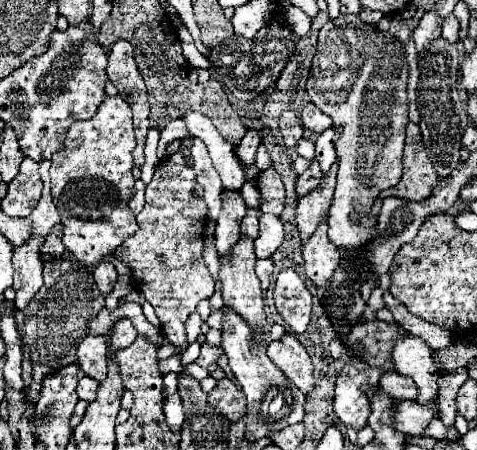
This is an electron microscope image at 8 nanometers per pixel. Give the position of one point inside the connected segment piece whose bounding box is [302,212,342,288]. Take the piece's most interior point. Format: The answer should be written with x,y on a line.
321,256

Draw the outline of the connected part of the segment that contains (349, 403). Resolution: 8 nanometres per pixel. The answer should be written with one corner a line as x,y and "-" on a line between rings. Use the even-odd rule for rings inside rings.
352,358
336,378
334,414
336,418
354,430
362,430
370,416
370,400
364,394
364,386
378,386
378,378
384,374
380,368
368,368
358,358

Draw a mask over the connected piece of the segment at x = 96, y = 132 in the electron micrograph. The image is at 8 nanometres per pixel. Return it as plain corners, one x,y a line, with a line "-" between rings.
120,94
108,96
90,120
76,120
64,140
64,148
52,154
52,198
62,218
62,242
66,250
86,266
96,266
138,230
136,216
128,208
134,196
132,110

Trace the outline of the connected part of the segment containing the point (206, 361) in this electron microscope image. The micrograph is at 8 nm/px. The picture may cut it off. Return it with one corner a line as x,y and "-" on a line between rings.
204,342
204,344
202,344
202,352
200,352
196,364
200,364
202,368
208,368
210,364
216,364
220,356
222,356
222,350
220,350
220,348
214,348
214,346
210,346
208,342

